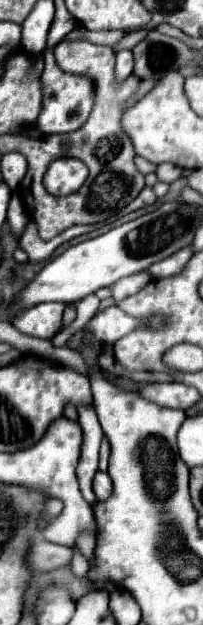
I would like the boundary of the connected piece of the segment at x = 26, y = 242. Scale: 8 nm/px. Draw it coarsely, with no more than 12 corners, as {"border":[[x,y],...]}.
{"border":[[29,219],[18,243],[29,261],[45,261],[61,243],[89,233],[95,225],[75,225],[51,241],[41,241]]}

